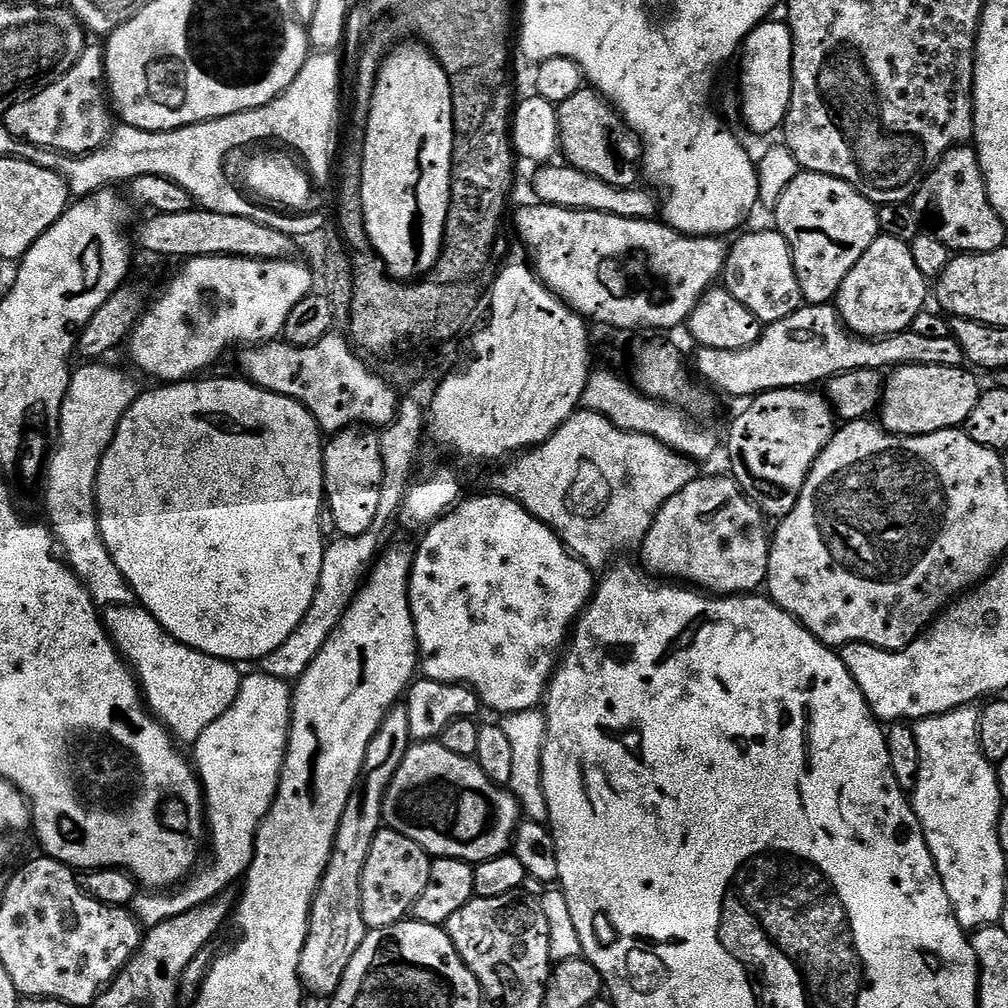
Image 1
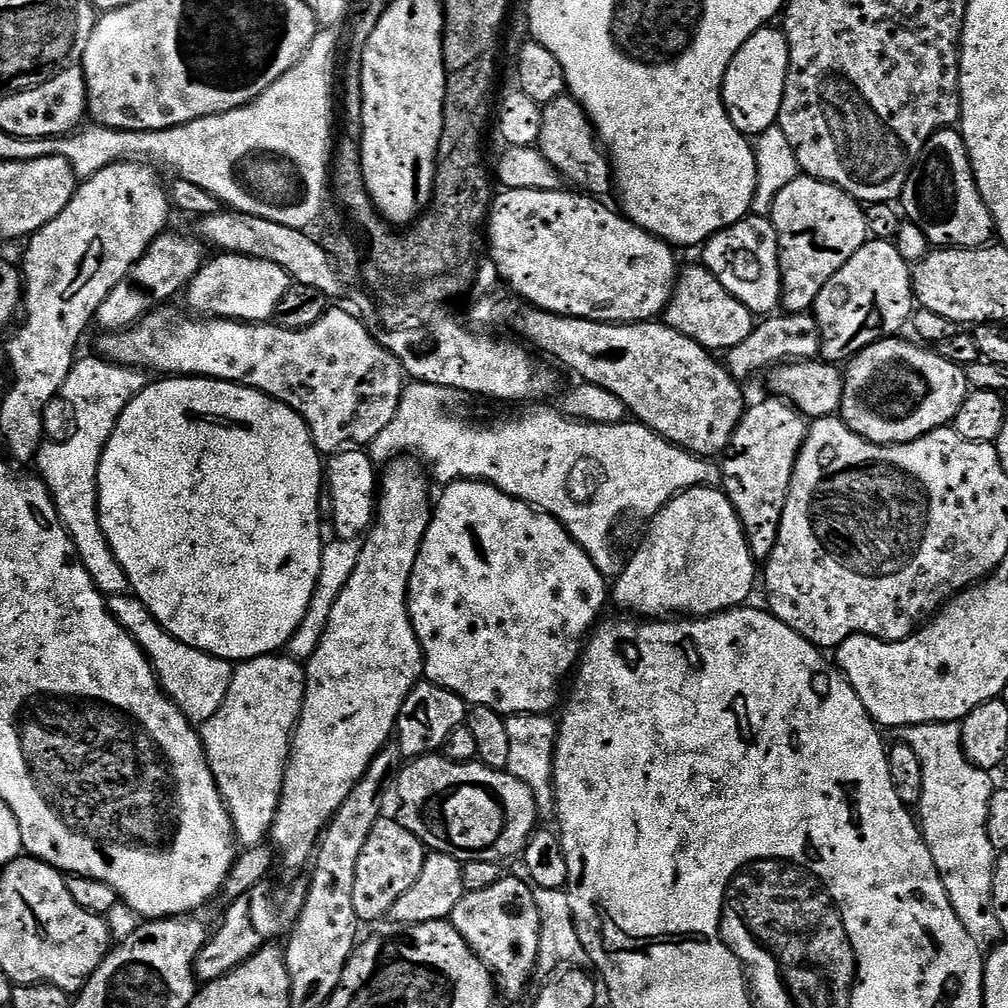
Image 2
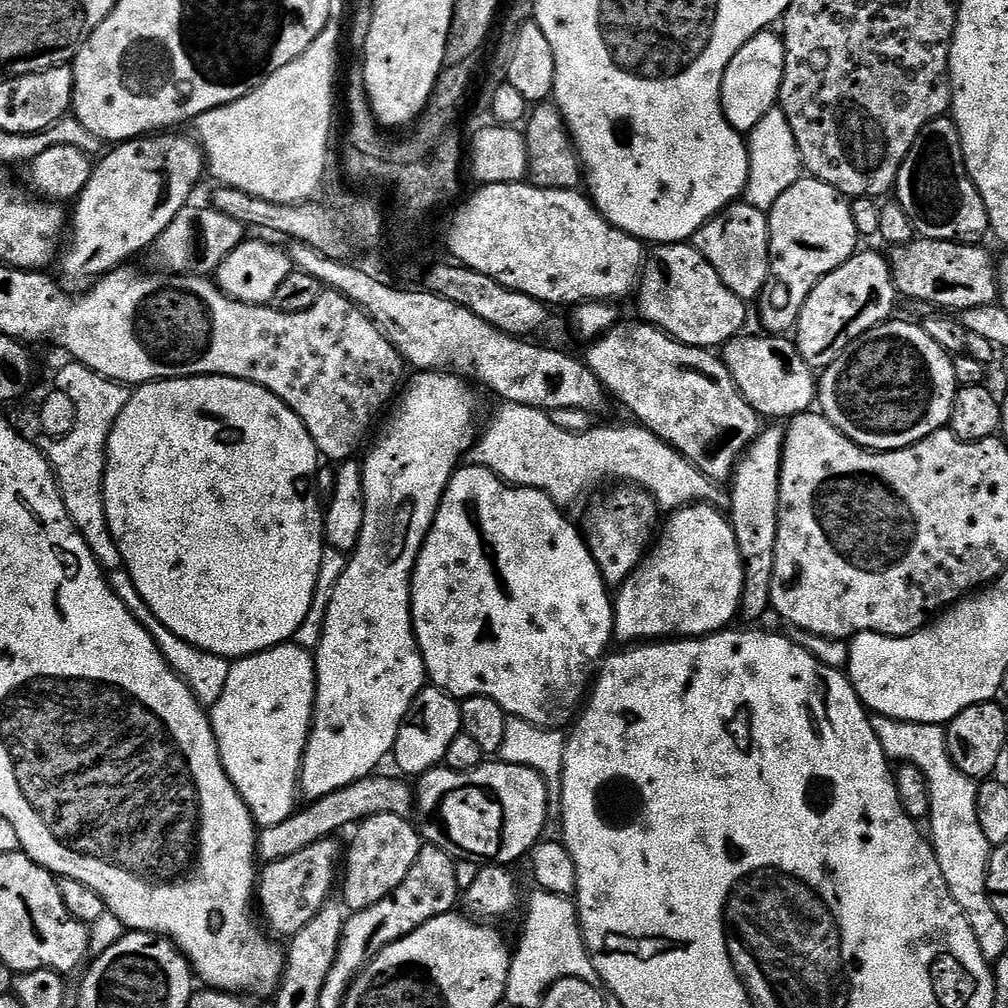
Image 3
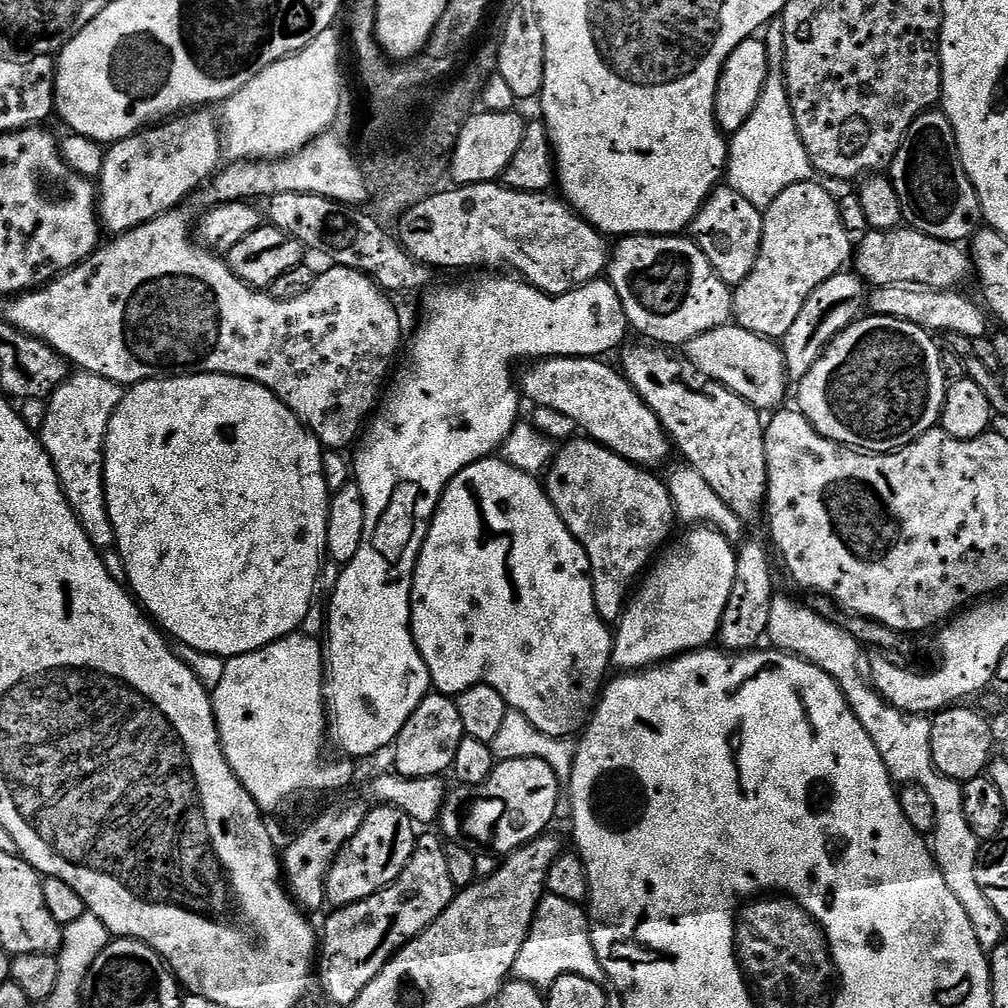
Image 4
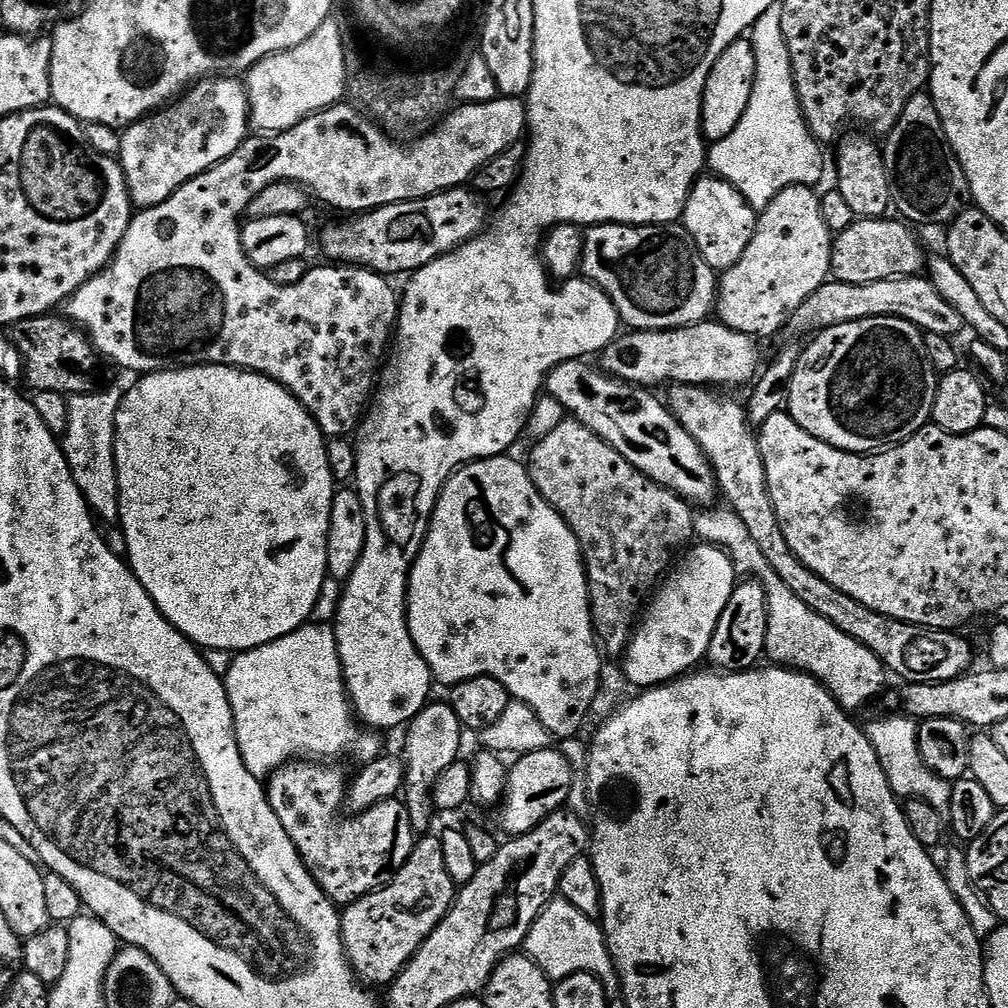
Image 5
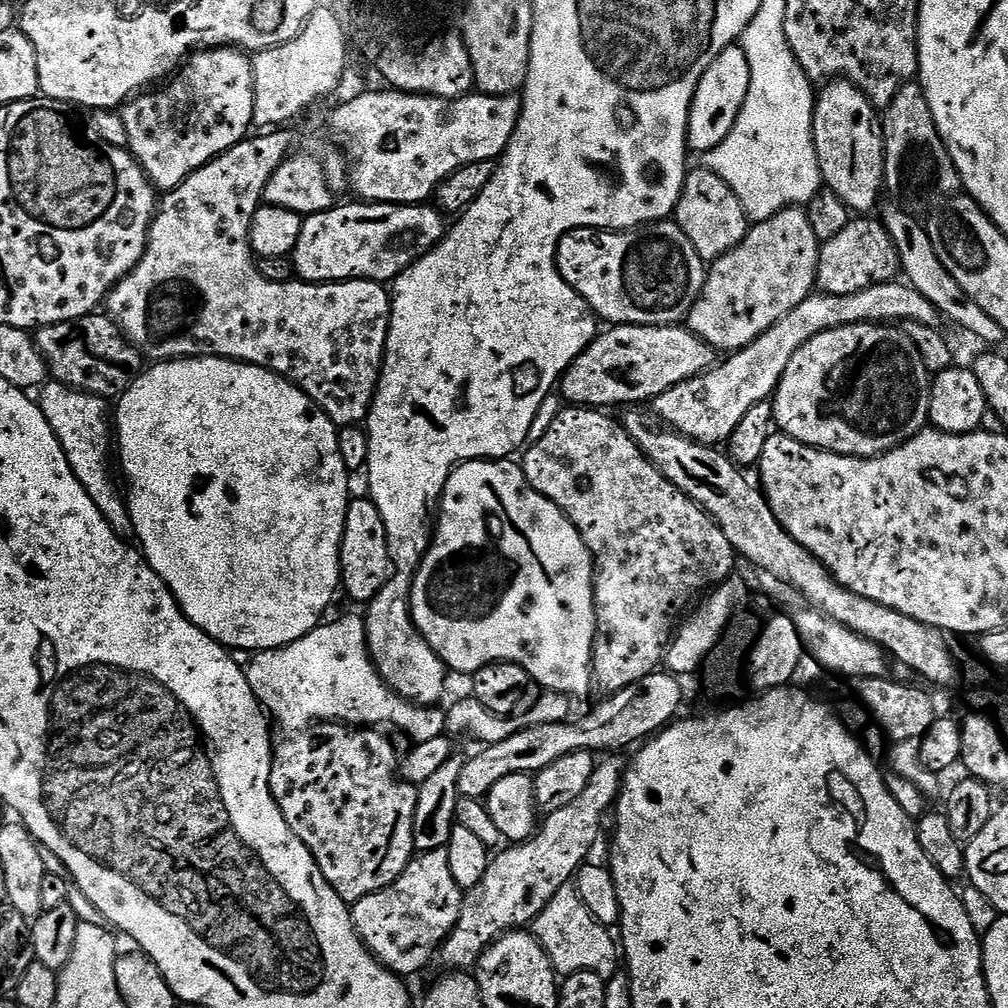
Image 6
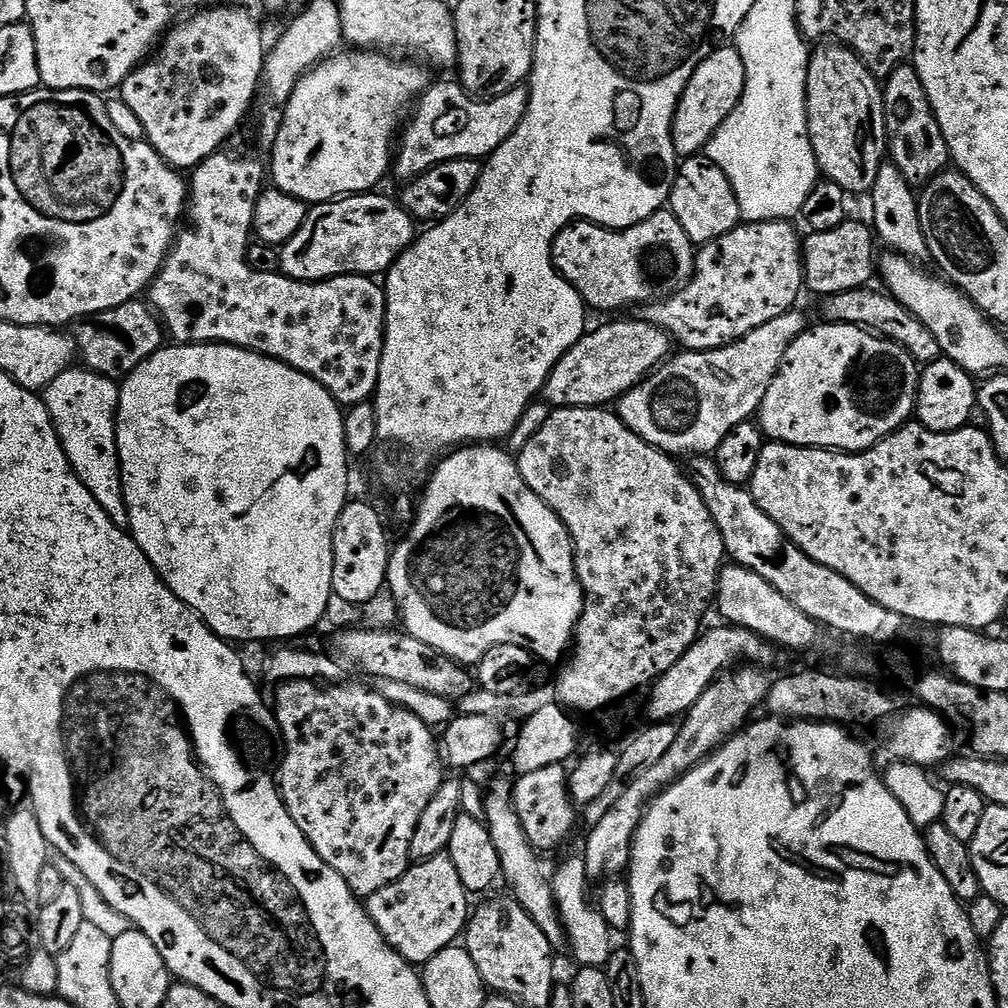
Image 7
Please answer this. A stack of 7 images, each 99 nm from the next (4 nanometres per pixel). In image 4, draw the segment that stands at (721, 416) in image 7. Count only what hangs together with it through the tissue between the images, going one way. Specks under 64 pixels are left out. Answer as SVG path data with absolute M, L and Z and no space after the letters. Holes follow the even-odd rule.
M895 284L885 288L872 288L870 292L870 312L874 316L889 316L910 322L933 334L962 334L972 341L988 336L990 316L979 303L963 296L963 291L949 290L936 292L932 288L917 288L910 284Z

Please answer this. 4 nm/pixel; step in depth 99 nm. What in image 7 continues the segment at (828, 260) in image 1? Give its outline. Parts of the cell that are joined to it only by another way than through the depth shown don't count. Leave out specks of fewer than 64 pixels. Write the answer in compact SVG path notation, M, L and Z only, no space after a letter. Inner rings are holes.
M787 220L757 224L744 222L730 234L722 234L722 238L703 245L696 253L696 271L691 280L667 300L647 305L643 309L642 319L667 332L681 349L709 352L715 348L725 348L727 344L733 344L758 330L758 326L766 326L766 322L793 311L797 307L796 299L804 288L802 236L796 233L796 226Z

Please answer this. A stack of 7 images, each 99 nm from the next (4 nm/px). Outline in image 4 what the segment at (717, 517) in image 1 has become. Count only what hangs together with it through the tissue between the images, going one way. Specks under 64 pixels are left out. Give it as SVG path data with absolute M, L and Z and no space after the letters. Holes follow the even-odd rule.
M711 526L693 527L677 544L669 543L643 577L644 585L640 589L639 587L635 589L636 597L634 592L631 599L623 605L625 608L620 616L620 625L614 628L612 664L620 667L620 670L643 670L677 656L683 656L685 652L709 647L717 639L726 602L730 602L730 586L734 586L736 554L737 549L733 541L727 540Z

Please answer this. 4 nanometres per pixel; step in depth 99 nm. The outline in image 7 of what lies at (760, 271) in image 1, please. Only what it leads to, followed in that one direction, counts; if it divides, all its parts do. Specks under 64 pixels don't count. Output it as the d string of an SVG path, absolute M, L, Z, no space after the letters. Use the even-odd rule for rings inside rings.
M706 154L689 156L679 161L667 207L696 246L714 242L722 238L722 234L730 234L739 228L742 223L738 198L730 186L730 178L726 178L726 174L718 170L718 166L714 166Z

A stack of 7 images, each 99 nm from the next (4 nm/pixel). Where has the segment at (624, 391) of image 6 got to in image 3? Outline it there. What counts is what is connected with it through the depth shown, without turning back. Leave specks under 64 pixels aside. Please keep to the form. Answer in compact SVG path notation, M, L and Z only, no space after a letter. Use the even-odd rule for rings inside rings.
M741 334L722 348L724 365L748 405L757 416L773 416L776 422L809 411L818 400L818 376L798 354L795 343L780 334L748 335Z

